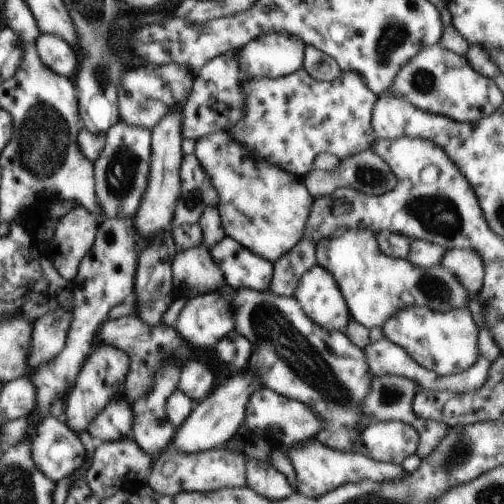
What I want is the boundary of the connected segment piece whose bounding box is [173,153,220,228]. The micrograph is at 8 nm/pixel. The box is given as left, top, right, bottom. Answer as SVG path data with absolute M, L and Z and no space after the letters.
M195 154L183 155L180 176L181 197L177 200L173 228L196 224L205 208L218 208L220 204L218 191Z

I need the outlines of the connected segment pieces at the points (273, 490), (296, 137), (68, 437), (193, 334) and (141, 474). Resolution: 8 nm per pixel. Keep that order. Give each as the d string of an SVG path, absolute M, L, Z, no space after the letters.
M258 459L247 460L247 484L260 496L267 499L283 499L295 490L289 485L286 475L283 475L270 461Z
M304 68L275 79L244 80L241 94L245 94L242 118L228 128L228 134L250 148L260 160L280 167L298 178L305 177L314 168L314 159L322 153L330 153L339 160L371 148L376 140L371 125L371 116L377 94L374 94L355 72L341 73L333 81L318 81Z
M51 414L37 424L31 442L36 466L54 482L70 477L86 460L87 451L78 434Z
M211 292L188 300L176 330L192 348L216 346L223 336L234 330L233 306L220 293Z
M126 436L119 441L103 441L96 445L92 464L85 472L85 481L90 490L99 500L114 496L120 490L142 488L149 482L149 474L154 457L144 452L139 444L131 437Z

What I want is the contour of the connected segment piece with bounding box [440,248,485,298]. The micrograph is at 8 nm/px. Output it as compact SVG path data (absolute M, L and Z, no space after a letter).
M472 249L446 250L440 264L447 268L464 285L469 298L474 298L482 288L485 266L483 258Z

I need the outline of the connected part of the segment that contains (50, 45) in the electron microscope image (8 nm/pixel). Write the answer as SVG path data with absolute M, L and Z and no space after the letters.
M40 34L36 44L40 58L52 72L70 80L74 78L78 58L66 40L58 35Z

